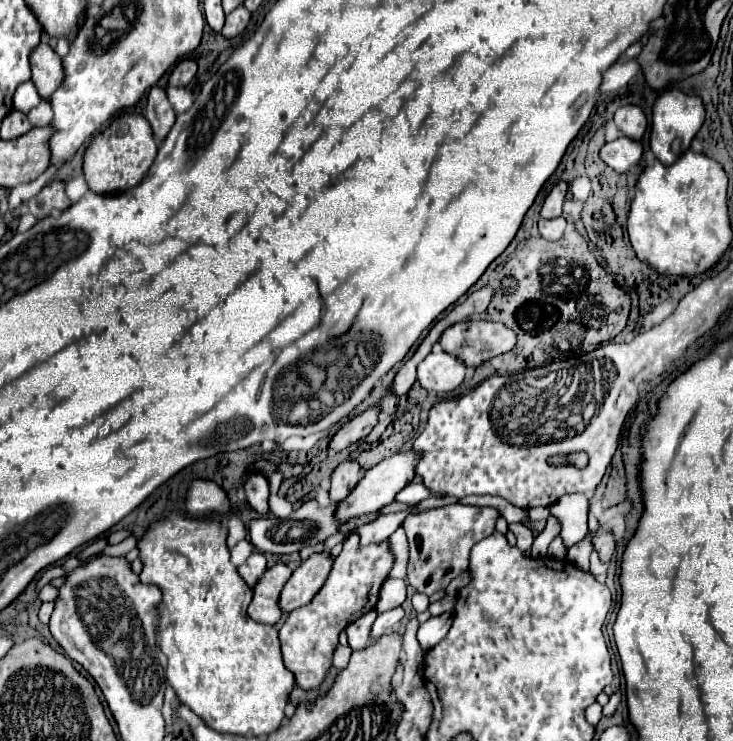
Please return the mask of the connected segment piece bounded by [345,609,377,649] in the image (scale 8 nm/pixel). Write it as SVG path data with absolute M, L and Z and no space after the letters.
M369 611L365 613L365 617L353 621L353 625L349 625L345 631L347 631L347 637L349 637L349 647L351 649L363 649L367 647L367 641L369 641L369 635L371 635L371 625L373 621L377 619L377 611Z

